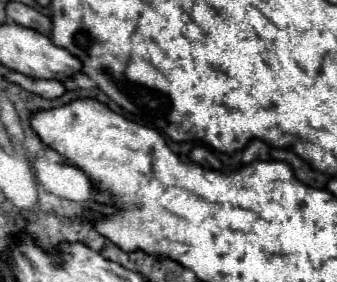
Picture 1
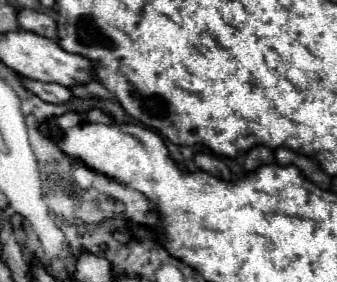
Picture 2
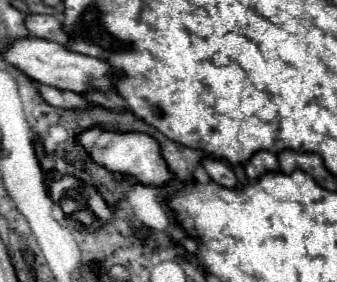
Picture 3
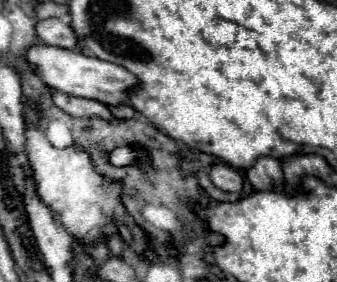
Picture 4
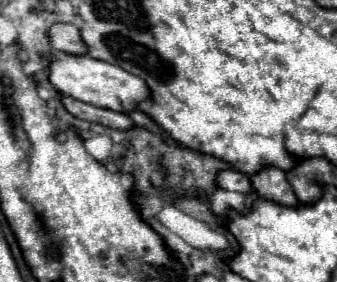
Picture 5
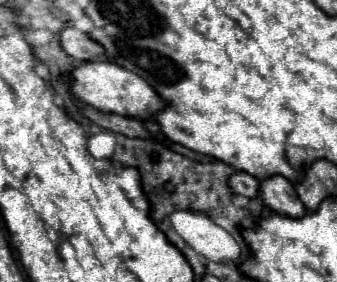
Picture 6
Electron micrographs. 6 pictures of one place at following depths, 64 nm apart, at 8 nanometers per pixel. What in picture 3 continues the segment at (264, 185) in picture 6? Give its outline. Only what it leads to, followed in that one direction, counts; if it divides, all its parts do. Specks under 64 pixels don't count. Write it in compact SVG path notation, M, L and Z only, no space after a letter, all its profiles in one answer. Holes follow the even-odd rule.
M256 152L252 156L252 160L246 164L246 176L250 180L258 180L260 176L268 174L268 172L278 172L278 156L272 152Z

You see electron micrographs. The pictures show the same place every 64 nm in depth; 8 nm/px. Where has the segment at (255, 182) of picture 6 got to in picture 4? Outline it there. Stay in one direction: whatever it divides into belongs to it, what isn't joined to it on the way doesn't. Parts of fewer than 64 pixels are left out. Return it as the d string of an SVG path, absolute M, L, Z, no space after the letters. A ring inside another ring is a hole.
M226 164L212 166L210 178L212 178L214 186L224 192L242 192L242 188L244 188L244 178L234 168L230 168Z

